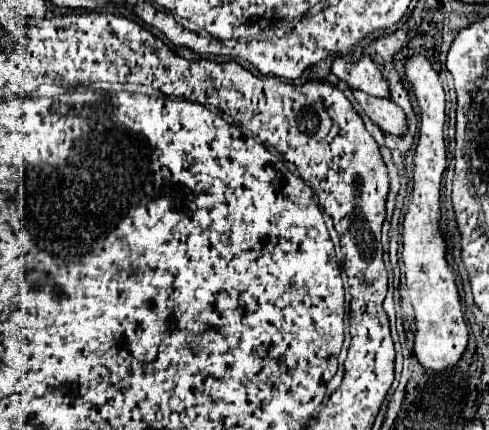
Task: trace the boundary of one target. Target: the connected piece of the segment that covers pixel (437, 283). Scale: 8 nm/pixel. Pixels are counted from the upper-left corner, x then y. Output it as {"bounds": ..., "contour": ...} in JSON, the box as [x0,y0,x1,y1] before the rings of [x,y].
{"bounds":[402,54,468,370],"contour":[[[412,54],[404,60],[404,74],[412,92],[416,96],[416,104],[420,110],[420,136],[414,150],[414,184],[412,184],[412,202],[404,216],[402,230],[402,260],[406,286],[410,294],[410,302],[416,314],[416,340],[414,352],[420,364],[426,370],[444,370],[446,366],[454,366],[466,344],[468,344],[468,328],[464,324],[460,296],[454,282],[454,274],[446,262],[446,242],[438,228],[440,220],[440,180],[446,168],[444,156],[444,110],[446,110],[446,94],[438,74],[434,72],[430,60],[424,54]]]}

